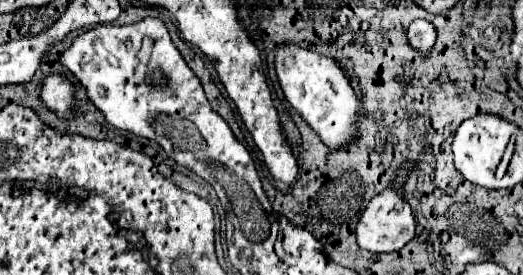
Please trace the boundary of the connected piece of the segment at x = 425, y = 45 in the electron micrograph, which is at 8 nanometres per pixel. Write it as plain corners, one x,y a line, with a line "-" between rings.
416,20
416,22
412,22
408,26
408,30
406,30
406,36
408,36
410,46
416,52
420,52
422,56
428,56
430,48
436,42
436,30
434,30
434,26
428,20

